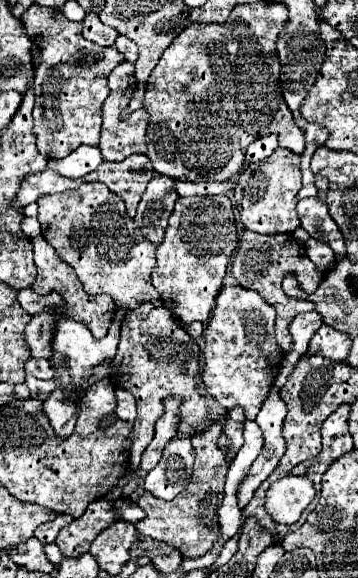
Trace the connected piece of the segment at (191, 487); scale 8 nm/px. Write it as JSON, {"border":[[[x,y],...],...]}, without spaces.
{"border":[[[222,414],[204,432],[196,432],[196,436],[190,438],[190,442],[196,450],[196,462],[194,462],[192,484],[188,484],[184,494],[176,496],[170,502],[160,500],[148,492],[144,492],[138,498],[138,506],[146,512],[146,518],[136,524],[136,530],[142,536],[150,536],[154,540],[160,540],[160,542],[166,542],[166,544],[178,548],[184,558],[204,556],[212,548],[214,540],[218,538],[218,514],[216,512],[222,506],[224,480],[226,480],[228,466],[230,466],[218,444],[218,438],[224,430],[226,420],[228,420],[228,414]]]}

